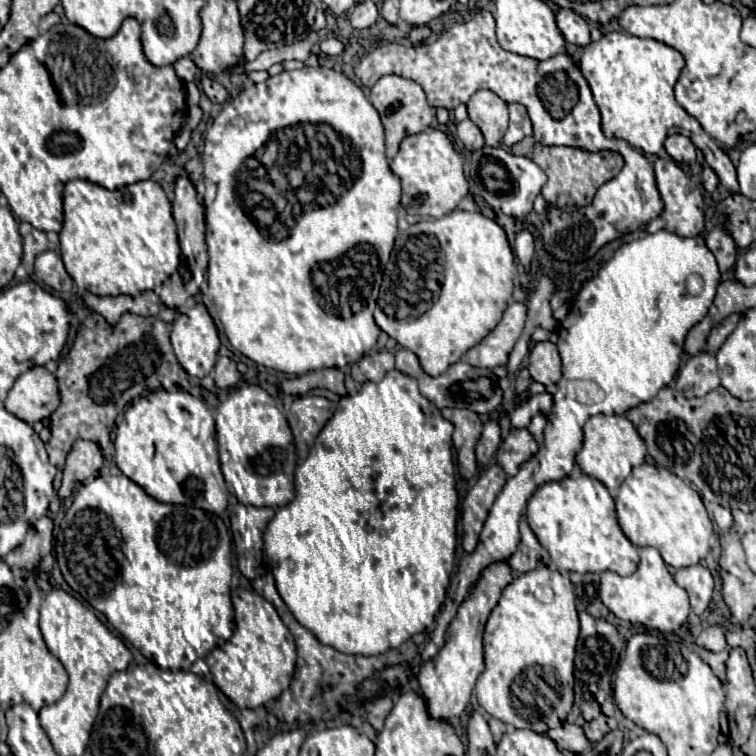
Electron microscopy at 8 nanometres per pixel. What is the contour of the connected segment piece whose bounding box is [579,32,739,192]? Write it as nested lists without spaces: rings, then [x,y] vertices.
[[[609,32],[599,42],[591,42],[581,56],[581,72],[587,78],[601,112],[601,128],[607,138],[625,140],[631,148],[639,148],[647,154],[657,154],[663,148],[665,138],[677,130],[691,138],[691,142],[703,152],[707,164],[719,176],[719,184],[729,192],[739,192],[735,166],[719,144],[701,128],[701,124],[689,116],[675,100],[673,88],[683,70],[683,56],[653,38],[637,38],[627,32]]]

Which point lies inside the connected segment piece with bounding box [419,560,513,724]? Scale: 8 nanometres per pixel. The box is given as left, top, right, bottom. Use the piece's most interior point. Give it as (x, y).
(446, 680)

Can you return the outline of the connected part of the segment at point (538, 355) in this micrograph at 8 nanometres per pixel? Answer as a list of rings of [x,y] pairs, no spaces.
[[[537,342],[529,354],[529,372],[535,382],[545,386],[557,384],[561,378],[561,358],[553,342]]]

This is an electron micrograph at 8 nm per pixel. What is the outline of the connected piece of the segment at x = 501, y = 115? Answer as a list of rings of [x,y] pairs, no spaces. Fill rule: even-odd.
[[[477,90],[467,102],[469,118],[479,126],[487,146],[499,146],[507,130],[507,104],[491,90]]]

